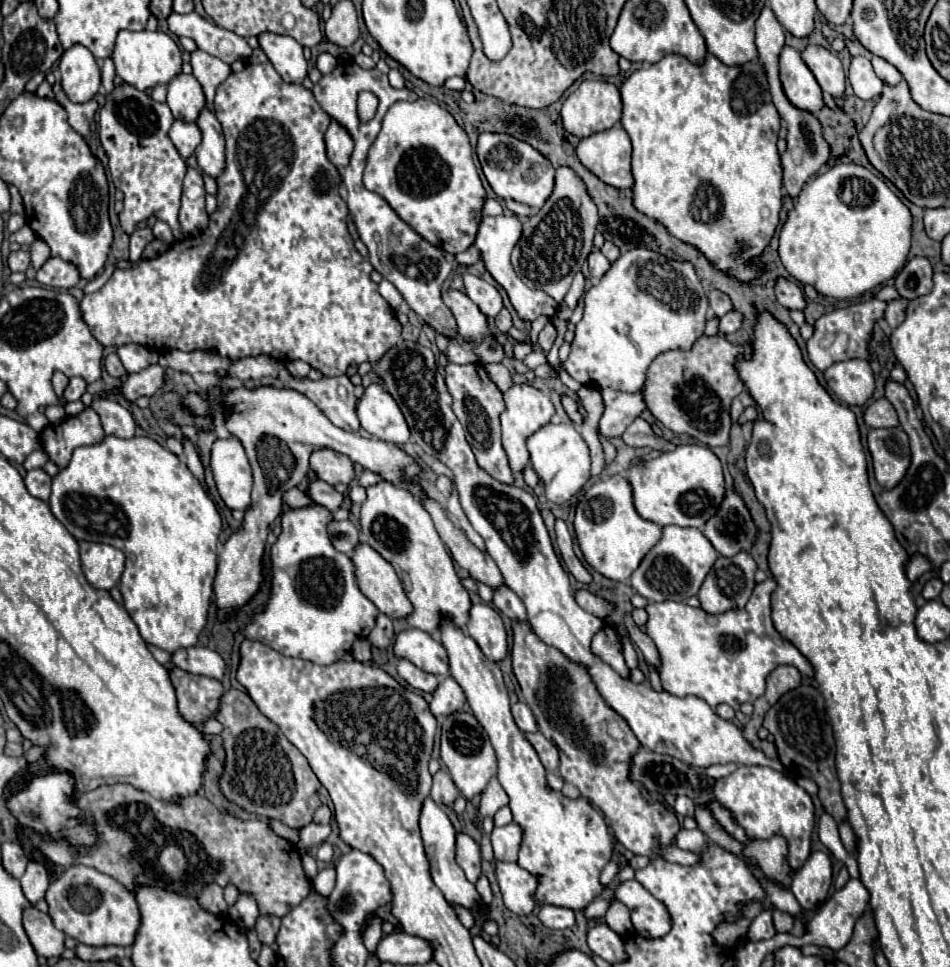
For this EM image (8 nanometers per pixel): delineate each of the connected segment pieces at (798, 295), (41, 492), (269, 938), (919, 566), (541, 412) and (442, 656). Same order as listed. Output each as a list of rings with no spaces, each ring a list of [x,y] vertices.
[[[778,279],[776,299],[778,299],[780,305],[784,305],[784,307],[790,309],[790,311],[794,311],[794,309],[804,311],[804,309],[806,309],[804,293],[800,291],[800,287],[798,287],[796,283],[790,283],[790,281],[786,281],[786,279]]]
[[[42,467],[28,471],[26,477],[24,477],[24,483],[26,483],[28,493],[30,493],[32,497],[38,497],[38,499],[42,499],[42,501],[48,501],[48,497],[50,497],[50,487],[52,487],[52,477],[50,477]]]
[[[258,917],[258,921],[256,921],[258,939],[266,945],[272,945],[276,941],[278,929],[280,929],[280,919],[278,917]]]
[[[914,555],[912,559],[910,559],[910,563],[908,563],[908,569],[906,569],[906,575],[908,575],[908,579],[914,583],[920,575],[924,575],[926,571],[930,571],[930,563],[922,557],[922,555]]]
[[[512,385],[506,393],[504,393],[504,403],[506,409],[500,415],[500,423],[502,423],[502,447],[506,449],[506,455],[510,459],[510,467],[512,471],[522,471],[528,465],[528,449],[526,449],[526,439],[536,433],[540,427],[544,427],[546,423],[550,423],[552,415],[554,415],[554,405],[552,399],[542,393],[540,389],[532,387],[532,385]]]
[[[406,629],[398,633],[394,641],[394,653],[396,657],[410,659],[418,669],[424,669],[426,673],[438,677],[446,677],[450,673],[448,653],[444,645],[426,631]]]

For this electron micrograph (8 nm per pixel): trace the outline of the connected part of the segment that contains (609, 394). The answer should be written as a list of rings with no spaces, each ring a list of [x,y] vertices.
[[[610,387],[598,389],[604,401],[604,415],[598,425],[598,433],[606,439],[622,437],[626,427],[644,411],[640,393],[624,393]]]

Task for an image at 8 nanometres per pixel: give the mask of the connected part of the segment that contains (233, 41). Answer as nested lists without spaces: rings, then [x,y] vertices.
[[[172,13],[168,17],[168,27],[174,35],[190,37],[198,45],[198,49],[206,51],[212,57],[222,59],[228,65],[234,63],[236,59],[246,61],[252,55],[252,47],[244,37],[210,23],[198,13],[188,15]]]

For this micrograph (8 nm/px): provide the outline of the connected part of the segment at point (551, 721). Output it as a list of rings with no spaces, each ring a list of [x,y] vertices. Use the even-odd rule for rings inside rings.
[[[514,625],[514,647],[512,647],[512,669],[522,687],[524,699],[528,707],[534,711],[540,733],[550,737],[560,751],[560,777],[566,783],[572,783],[580,789],[580,795],[594,803],[606,815],[612,825],[616,839],[634,855],[658,857],[658,849],[664,845],[672,845],[676,833],[680,831],[680,823],[672,811],[668,811],[662,803],[654,801],[646,789],[640,789],[634,781],[628,781],[628,761],[632,753],[638,749],[636,735],[630,731],[628,723],[610,707],[604,705],[596,685],[578,685],[578,665],[572,665],[558,649],[544,645],[530,627]]]

